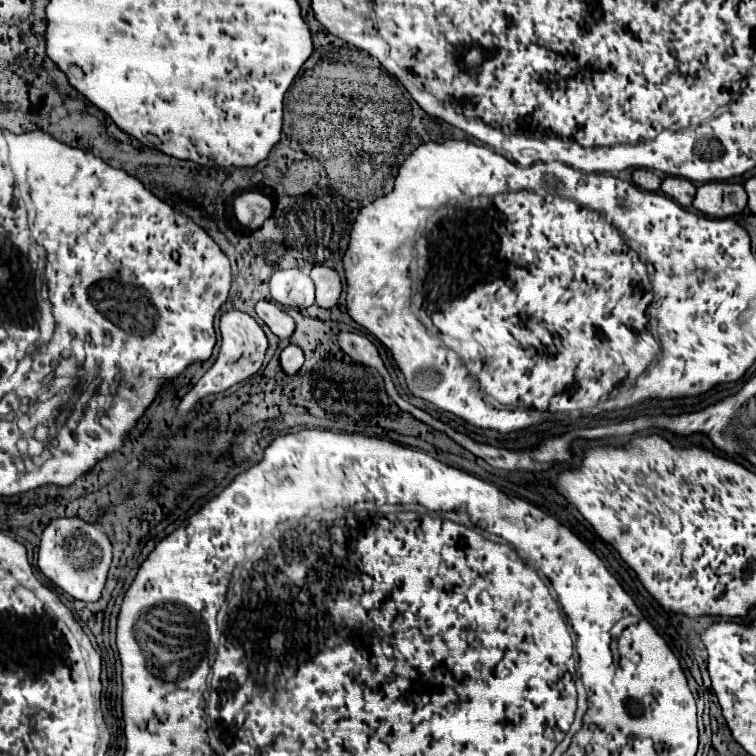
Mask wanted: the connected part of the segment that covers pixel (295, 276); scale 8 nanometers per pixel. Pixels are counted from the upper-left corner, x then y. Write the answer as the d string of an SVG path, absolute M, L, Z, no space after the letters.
M300 268L278 270L270 278L270 294L282 306L308 308L314 304L316 286L312 284L310 274Z

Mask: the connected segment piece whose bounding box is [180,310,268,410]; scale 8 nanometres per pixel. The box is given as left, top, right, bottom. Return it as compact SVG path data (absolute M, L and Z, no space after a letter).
M228 310L228 312L224 312L220 316L220 334L222 334L222 346L220 346L220 354L218 354L216 362L198 380L198 384L182 398L180 410L188 410L202 396L218 394L218 392L228 390L230 386L250 378L252 374L256 374L260 370L260 366L264 362L264 356L266 356L266 350L268 350L268 338L266 338L262 326L250 314L246 314L242 310Z

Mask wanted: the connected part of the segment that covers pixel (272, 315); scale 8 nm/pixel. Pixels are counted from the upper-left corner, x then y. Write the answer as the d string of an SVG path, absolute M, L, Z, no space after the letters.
M262 300L256 304L256 314L262 318L262 322L278 336L278 338L290 338L294 332L294 320L286 314L284 308L276 306L272 300Z

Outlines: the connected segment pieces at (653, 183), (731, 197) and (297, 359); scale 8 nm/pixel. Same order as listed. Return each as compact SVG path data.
M634 170L632 178L634 178L634 182L642 190L656 190L658 192L660 190L660 184L662 184L662 180L654 172L650 172L650 170Z
M710 182L698 186L694 208L712 218L728 218L740 214L746 208L748 196L742 184L734 182Z
M288 344L280 354L280 364L286 374L296 374L304 364L304 352L296 344Z

